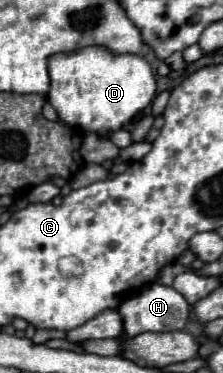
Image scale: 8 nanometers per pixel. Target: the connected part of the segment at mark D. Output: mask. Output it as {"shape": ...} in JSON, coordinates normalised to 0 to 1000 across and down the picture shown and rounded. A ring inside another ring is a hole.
{"shape":[[[381,123],[327,139],[220,150],[220,214],[229,236],[211,263],[256,295],[265,322],[453,365],[587,327],[686,273],[704,247],[686,188],[641,150],[516,145],[471,123]]]}

